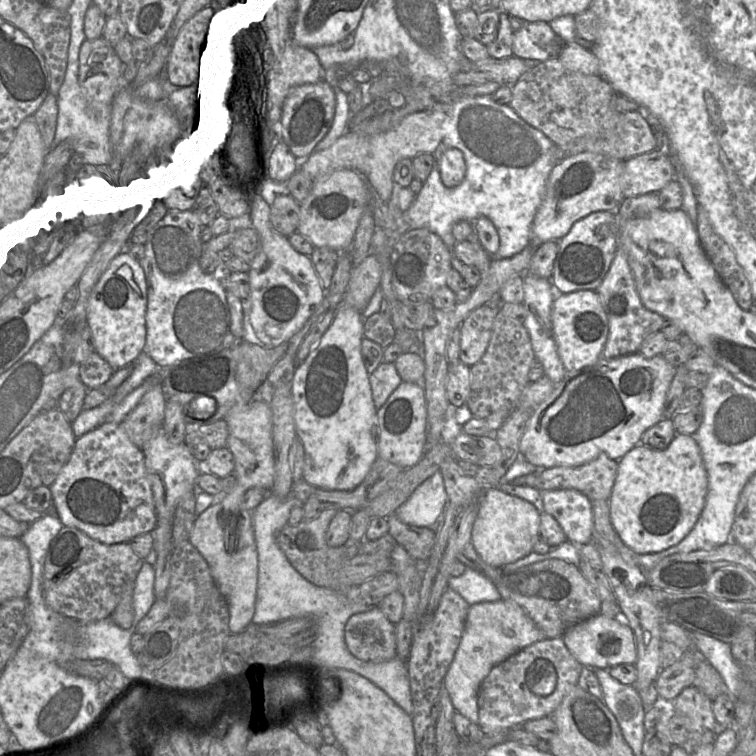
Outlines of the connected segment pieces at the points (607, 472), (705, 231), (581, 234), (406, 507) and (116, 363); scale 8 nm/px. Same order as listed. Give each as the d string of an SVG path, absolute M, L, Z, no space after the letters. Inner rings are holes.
M601 453L596 459L576 467L559 466L548 469L539 469L526 475L526 485L535 487L540 491L574 489L586 495L591 502L596 500L608 500L618 472L618 461L605 453Z
M698 204L695 229L700 245L722 282L731 291L743 310L749 311L752 302L751 286L732 248L715 232L707 212Z
M617 211L593 212L576 221L569 232L559 240L551 275L551 282L557 294L596 290L607 274L618 249L618 234Z
M437 471L422 482L394 514L406 524L430 527L437 522L448 503L442 474Z
M123 250L109 264L92 289L87 306L87 323L96 352L116 371L126 367L144 351L148 289L139 260Z

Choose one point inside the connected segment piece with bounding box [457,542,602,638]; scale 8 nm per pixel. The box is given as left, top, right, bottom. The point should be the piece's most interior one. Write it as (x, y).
(555, 594)

